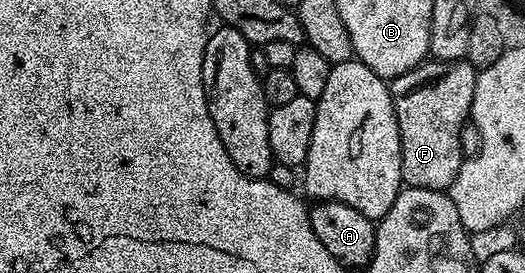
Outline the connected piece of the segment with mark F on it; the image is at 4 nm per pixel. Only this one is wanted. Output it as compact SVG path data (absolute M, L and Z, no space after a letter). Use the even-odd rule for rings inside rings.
M428 58L413 70L390 81L393 110L401 138L401 170L403 183L408 188L424 188L447 192L457 178L465 159L463 152L463 123L469 120L477 69L466 58L461 60L437 60Z

